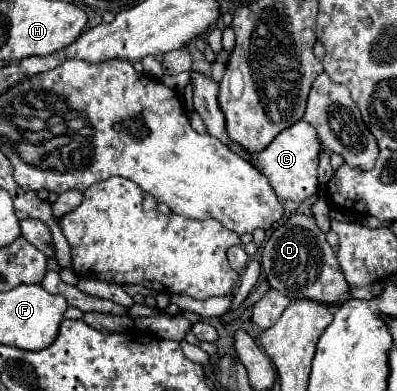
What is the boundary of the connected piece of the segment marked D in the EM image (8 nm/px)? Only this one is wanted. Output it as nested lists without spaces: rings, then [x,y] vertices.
[[[292,214],[272,232],[262,250],[262,270],[270,288],[282,292],[290,300],[306,298],[318,304],[342,304],[346,298],[350,298],[348,282],[340,272],[334,250],[326,242],[326,234],[316,226],[314,218],[306,214]]]

